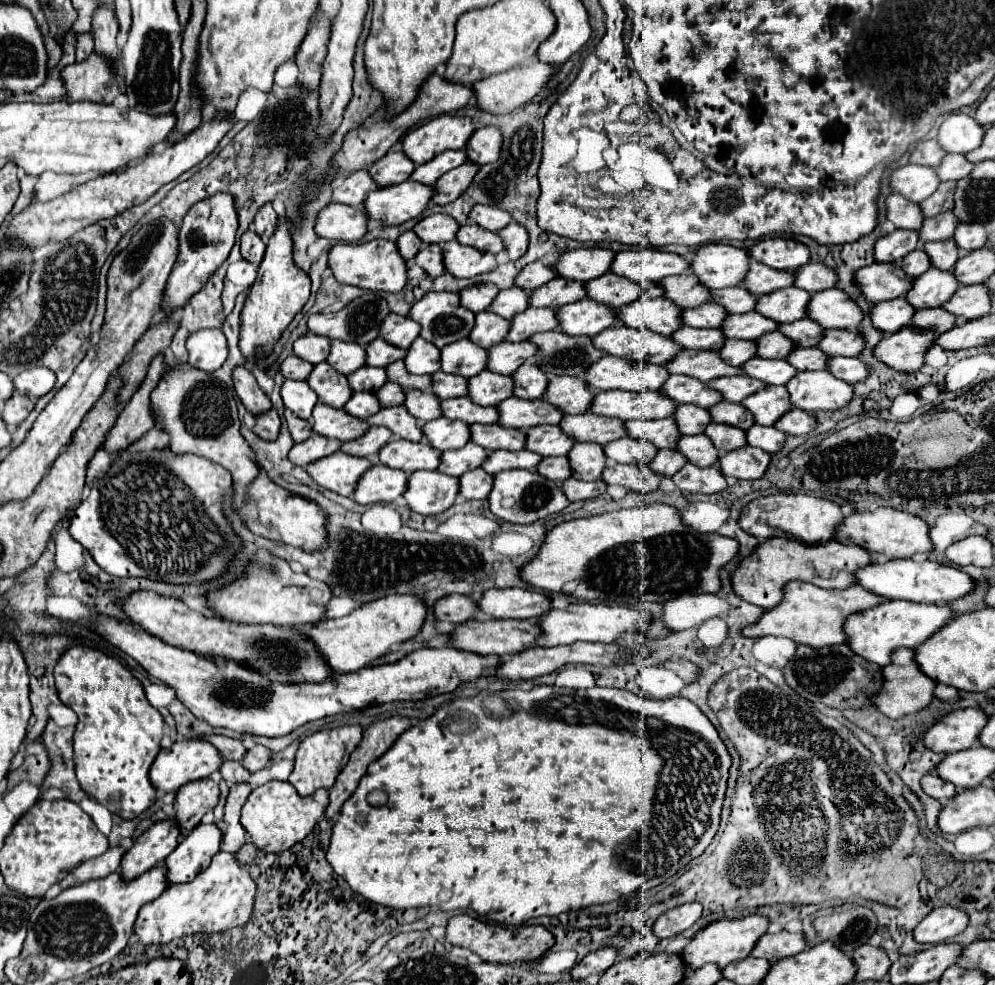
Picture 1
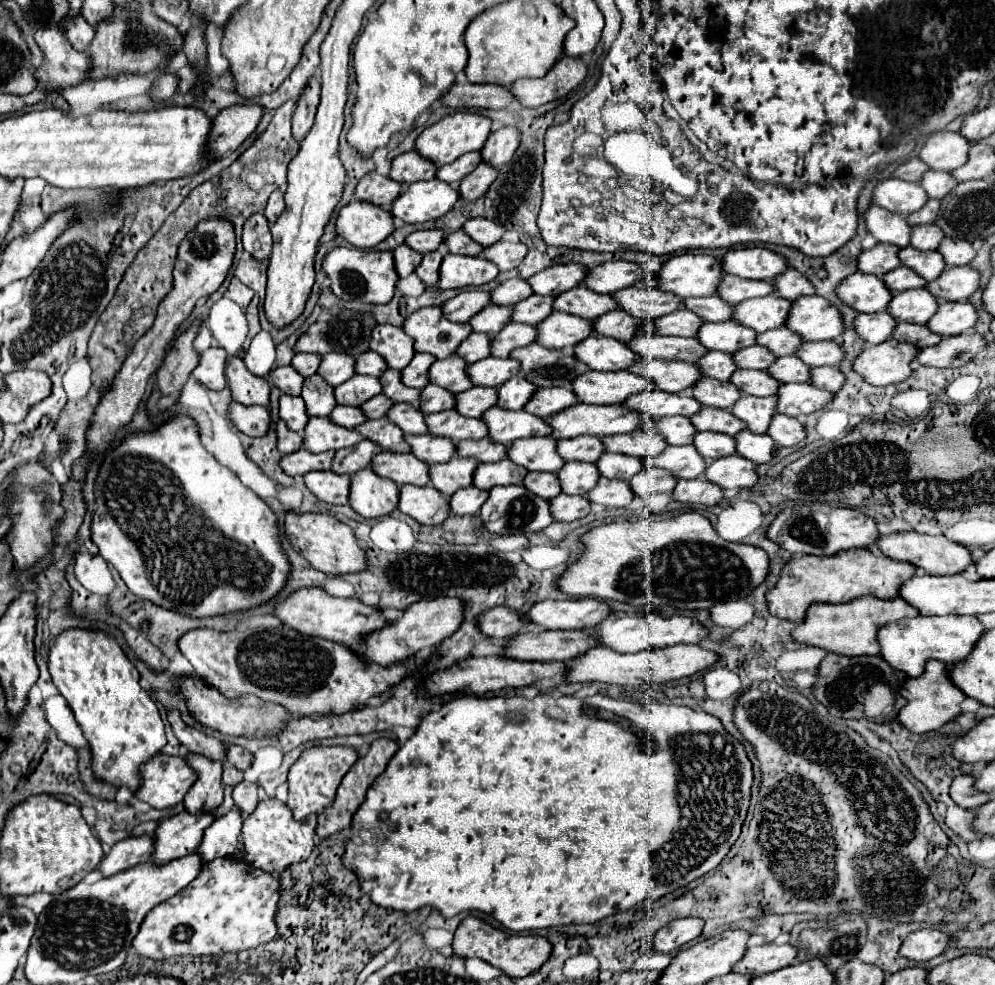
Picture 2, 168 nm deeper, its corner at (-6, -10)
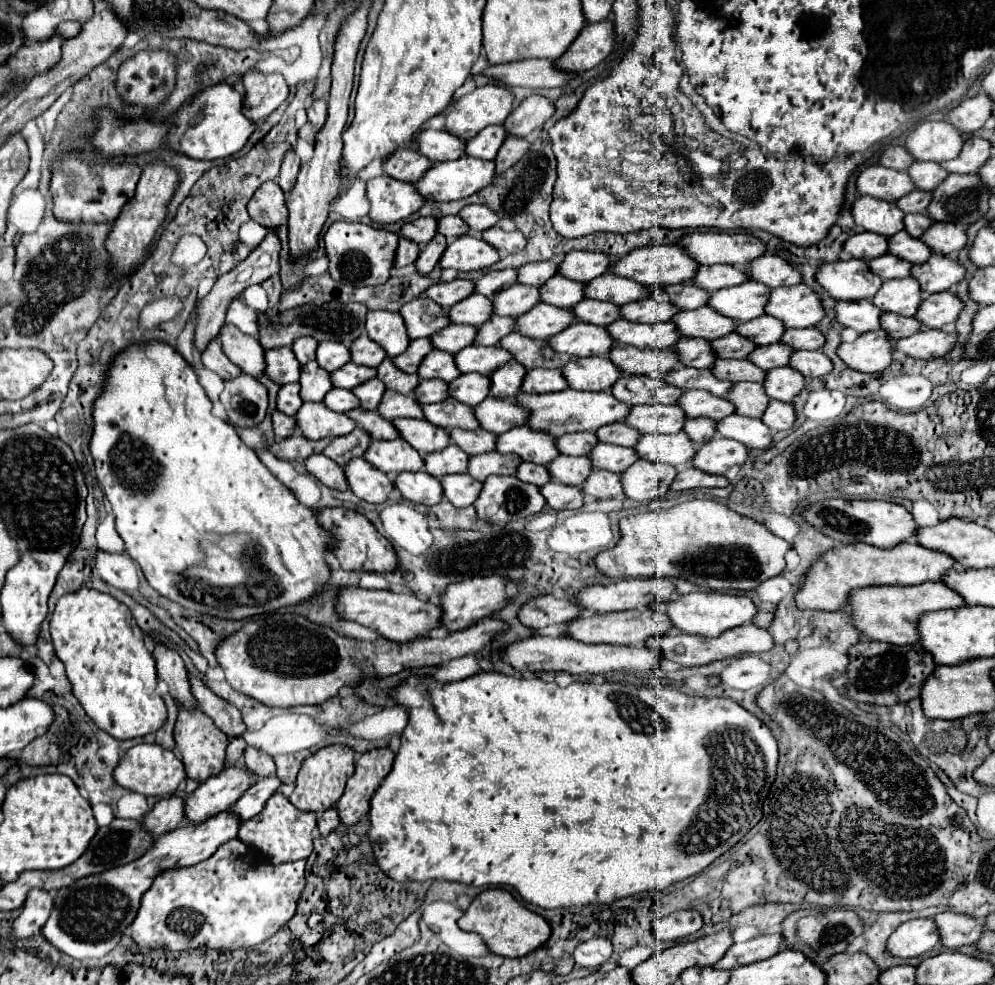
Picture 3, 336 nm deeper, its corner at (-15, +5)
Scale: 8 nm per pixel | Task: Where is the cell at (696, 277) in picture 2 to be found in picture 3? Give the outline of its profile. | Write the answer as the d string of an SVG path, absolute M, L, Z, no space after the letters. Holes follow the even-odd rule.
M648 245L648 247L634 249L628 255L616 259L608 267L608 273L628 277L640 285L672 285L672 283L690 281L698 267L700 265L696 265L692 257L688 257L688 253L684 253L678 245Z

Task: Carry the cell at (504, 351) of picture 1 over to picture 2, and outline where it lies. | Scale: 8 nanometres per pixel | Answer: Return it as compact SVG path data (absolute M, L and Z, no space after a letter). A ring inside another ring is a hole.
M489 356L487 360L479 360L475 364L469 364L467 374L471 376L471 382L475 386L499 388L503 382L507 382L519 370L521 370L521 364L515 358Z

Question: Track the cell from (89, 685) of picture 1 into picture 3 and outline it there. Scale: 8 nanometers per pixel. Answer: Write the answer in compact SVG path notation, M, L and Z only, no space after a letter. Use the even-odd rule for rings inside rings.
M78 589L56 601L50 635L58 659L66 667L72 693L100 729L116 739L154 733L166 721L166 705L156 693L156 663L146 649L144 633L130 609L96 589Z

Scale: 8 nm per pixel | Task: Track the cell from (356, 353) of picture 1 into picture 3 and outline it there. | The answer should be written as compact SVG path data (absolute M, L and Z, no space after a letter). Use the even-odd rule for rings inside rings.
M324 341L324 343L318 343L316 361L322 369L326 369L330 373L330 371L340 369L344 363L348 363L350 353L348 353L348 347L340 345L338 341Z

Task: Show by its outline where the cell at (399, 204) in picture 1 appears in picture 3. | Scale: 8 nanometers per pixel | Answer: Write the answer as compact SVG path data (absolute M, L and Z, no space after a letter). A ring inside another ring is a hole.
M468 155L448 163L434 163L416 183L416 189L424 195L424 199L456 201L488 187L496 177L494 167L494 161Z

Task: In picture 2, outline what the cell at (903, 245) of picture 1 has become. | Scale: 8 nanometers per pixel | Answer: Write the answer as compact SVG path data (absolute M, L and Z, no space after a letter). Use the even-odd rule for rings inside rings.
M877 244L871 250L863 250L863 256L859 256L859 270L865 274L885 276L901 266L899 250L901 248L893 244Z

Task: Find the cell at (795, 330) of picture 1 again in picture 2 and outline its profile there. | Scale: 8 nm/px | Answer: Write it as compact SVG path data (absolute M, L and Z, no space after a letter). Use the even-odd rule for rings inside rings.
M783 326L783 328L767 330L767 332L759 334L757 344L769 348L769 350L775 352L777 356L791 356L791 354L797 354L797 350L799 350L801 344L803 344L803 338Z

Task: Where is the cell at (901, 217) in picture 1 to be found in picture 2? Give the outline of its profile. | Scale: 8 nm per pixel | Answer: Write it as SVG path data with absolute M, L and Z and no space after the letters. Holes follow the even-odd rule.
M871 206L865 214L867 230L879 240L887 244L895 244L899 248L909 246L913 226L907 222L905 216L897 212L887 212L881 206Z

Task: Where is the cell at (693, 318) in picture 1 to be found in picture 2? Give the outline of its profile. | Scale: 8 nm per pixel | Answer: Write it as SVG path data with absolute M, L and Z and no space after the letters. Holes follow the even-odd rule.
M673 312L673 316L661 316L659 320L653 320L655 332L661 336L695 336L699 328L705 324L695 316L695 312Z

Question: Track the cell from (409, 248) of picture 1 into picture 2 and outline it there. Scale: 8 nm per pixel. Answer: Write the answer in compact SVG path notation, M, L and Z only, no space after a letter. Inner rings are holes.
M407 244L397 246L395 252L393 252L393 256L395 256L395 268L397 268L399 278L407 278L409 274L413 274L415 268L419 266L419 262L423 260L423 254L415 252Z

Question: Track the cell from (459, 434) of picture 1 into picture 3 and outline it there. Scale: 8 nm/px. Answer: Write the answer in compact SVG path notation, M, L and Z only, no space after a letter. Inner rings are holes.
M394 419L392 425L396 427L398 435L410 443L422 457L434 451L444 449L448 441L448 431L436 427L424 419Z

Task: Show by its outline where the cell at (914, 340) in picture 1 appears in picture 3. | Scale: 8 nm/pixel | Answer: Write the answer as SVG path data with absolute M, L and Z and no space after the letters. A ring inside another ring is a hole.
M882 329L868 331L852 343L838 345L836 353L854 371L880 373L892 363L892 341L884 337Z

